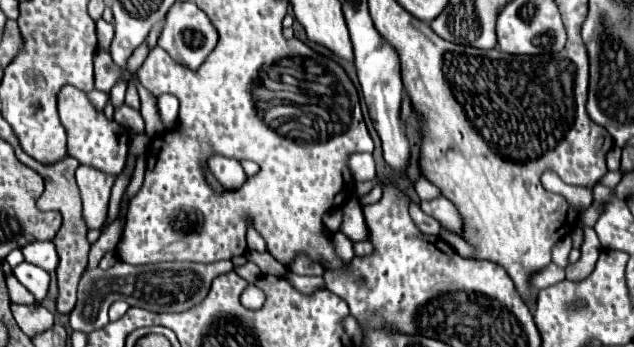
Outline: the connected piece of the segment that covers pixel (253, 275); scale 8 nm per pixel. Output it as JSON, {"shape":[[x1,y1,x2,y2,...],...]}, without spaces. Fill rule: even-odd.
{"shape":[[247,262,247,264,243,264,243,266,235,266,233,268,241,278,245,278,247,282,255,282,257,278,259,278,259,268,255,266,255,264,251,264,251,262]]}

